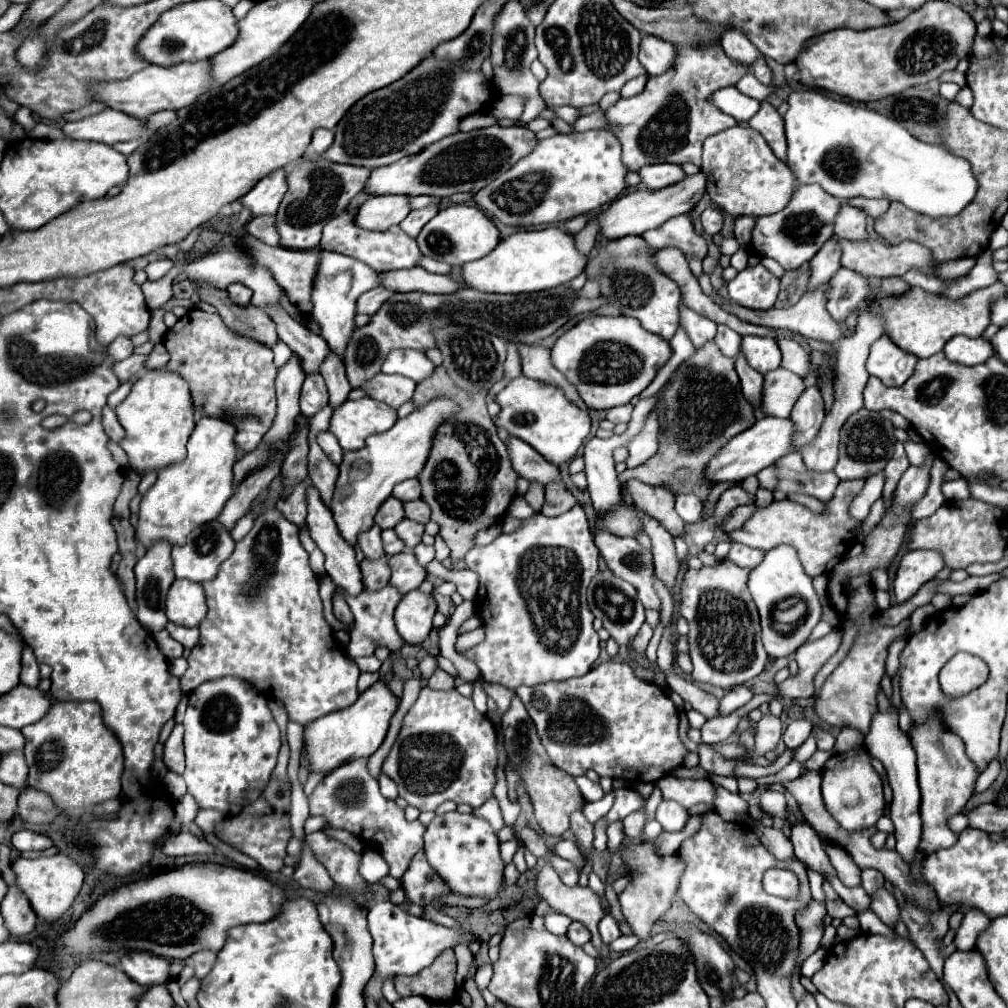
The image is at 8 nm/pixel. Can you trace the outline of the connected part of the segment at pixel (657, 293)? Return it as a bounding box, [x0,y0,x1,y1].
[585,237,679,341]

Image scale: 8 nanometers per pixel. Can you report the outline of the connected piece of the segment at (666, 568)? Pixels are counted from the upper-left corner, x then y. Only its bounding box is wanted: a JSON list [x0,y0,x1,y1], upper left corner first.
[643,515,679,589]

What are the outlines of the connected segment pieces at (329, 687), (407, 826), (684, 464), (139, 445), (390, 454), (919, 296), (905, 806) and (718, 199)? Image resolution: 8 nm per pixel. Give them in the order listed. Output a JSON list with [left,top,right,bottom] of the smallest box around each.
[[181,505,361,725],[309,759,425,879],[619,341,755,493],[115,369,195,471],[331,397,457,545],[867,281,1007,357],[865,705,921,861],[701,125,797,217]]

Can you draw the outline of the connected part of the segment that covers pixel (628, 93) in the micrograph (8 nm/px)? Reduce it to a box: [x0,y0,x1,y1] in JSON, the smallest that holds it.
[621,75,647,98]

